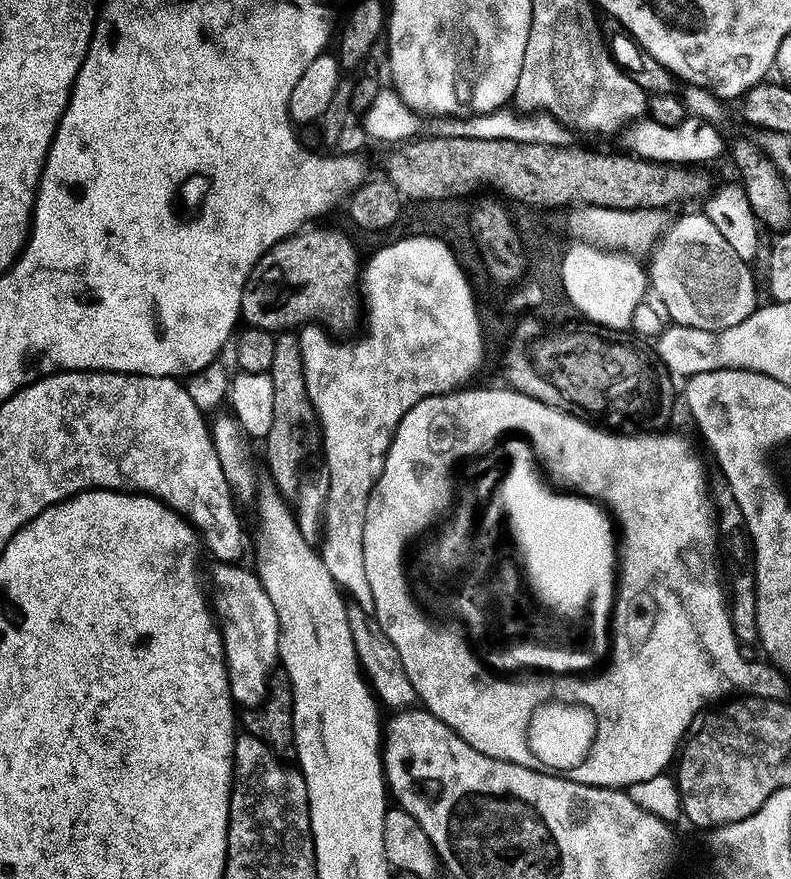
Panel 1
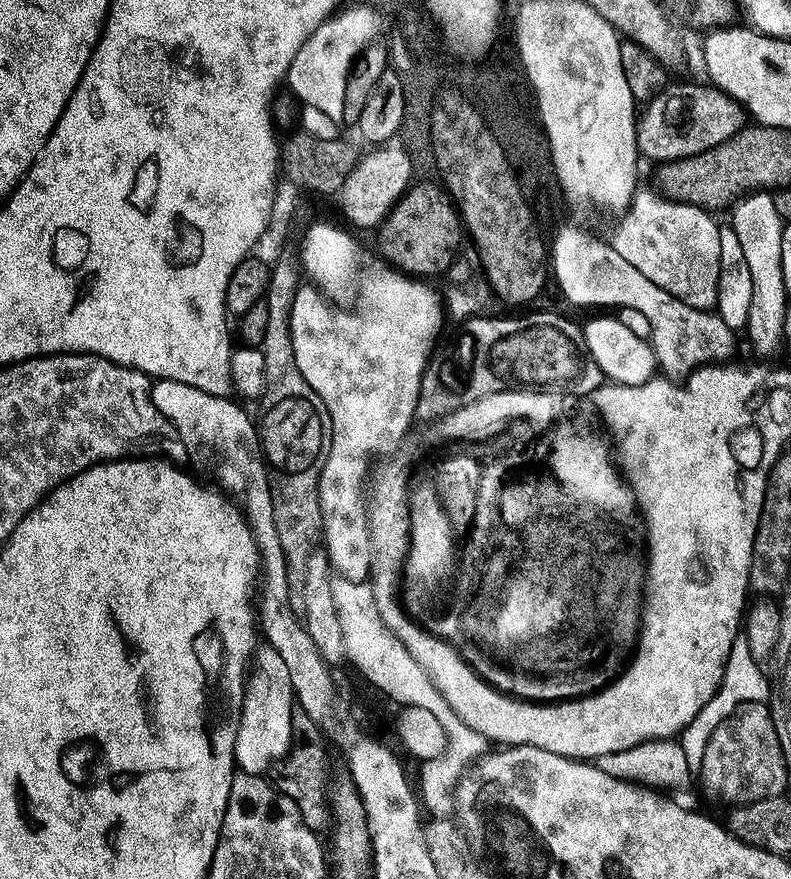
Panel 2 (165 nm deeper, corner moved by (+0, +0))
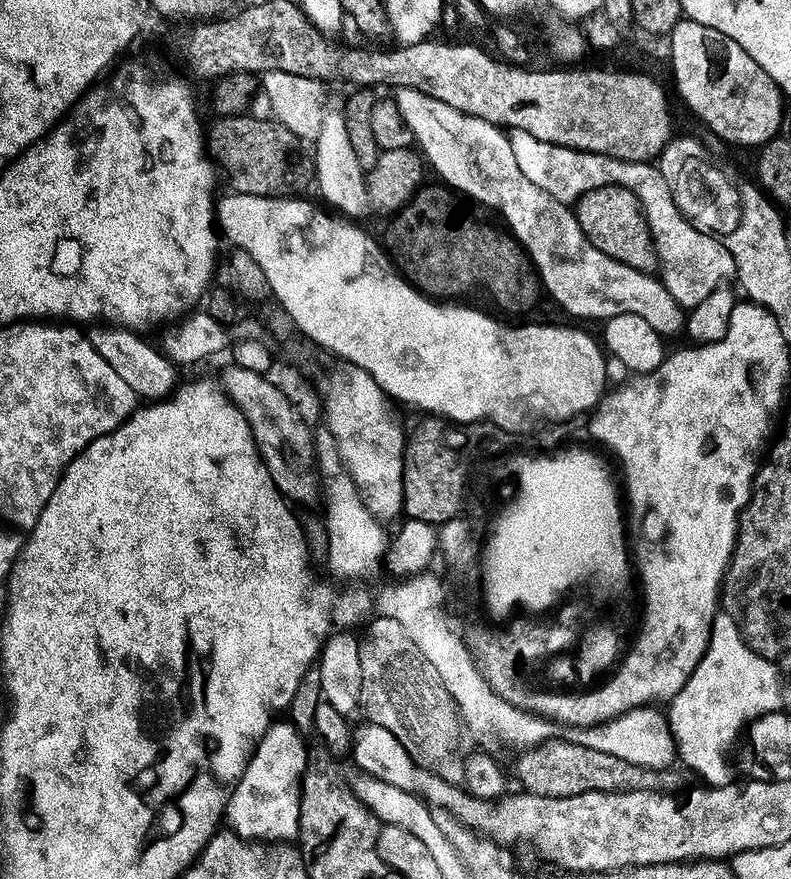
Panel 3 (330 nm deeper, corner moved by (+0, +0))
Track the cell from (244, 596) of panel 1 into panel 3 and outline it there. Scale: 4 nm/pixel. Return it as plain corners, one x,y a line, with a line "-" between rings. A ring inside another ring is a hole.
274,722
266,730
264,737
256,744
248,765
240,776
228,798
226,824
231,831
253,842
292,842
297,839
300,830
300,778
308,761
308,748
305,737
291,722

